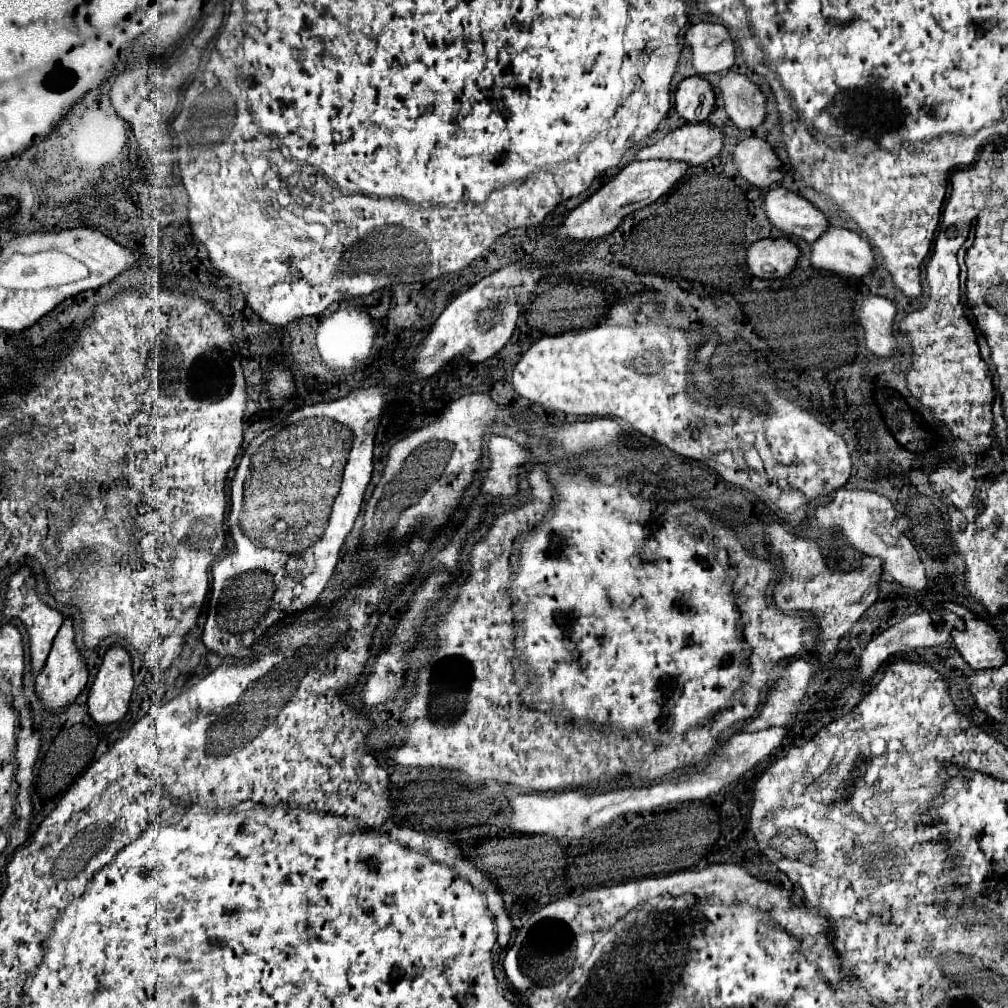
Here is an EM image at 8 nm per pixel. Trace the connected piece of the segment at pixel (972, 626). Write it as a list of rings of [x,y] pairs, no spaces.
[[[977,617],[965,619],[965,629],[953,633],[953,641],[963,659],[973,669],[997,669],[1007,663],[1007,653],[999,631]]]

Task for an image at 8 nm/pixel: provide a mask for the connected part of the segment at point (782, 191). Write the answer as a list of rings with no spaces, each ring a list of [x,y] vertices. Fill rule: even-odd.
[[[777,187],[767,193],[765,213],[769,221],[785,235],[795,235],[809,243],[819,239],[823,229],[829,229],[829,219],[823,211],[785,187]]]

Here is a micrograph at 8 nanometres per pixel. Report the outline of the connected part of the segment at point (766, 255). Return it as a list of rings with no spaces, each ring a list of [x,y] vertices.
[[[761,239],[751,245],[747,265],[755,277],[779,279],[795,271],[799,257],[799,247],[789,239]]]

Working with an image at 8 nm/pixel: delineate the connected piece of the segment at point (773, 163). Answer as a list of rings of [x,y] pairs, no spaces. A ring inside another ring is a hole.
[[[759,137],[739,139],[735,147],[735,163],[741,177],[759,189],[767,189],[785,179],[783,161],[777,157],[773,147]]]

